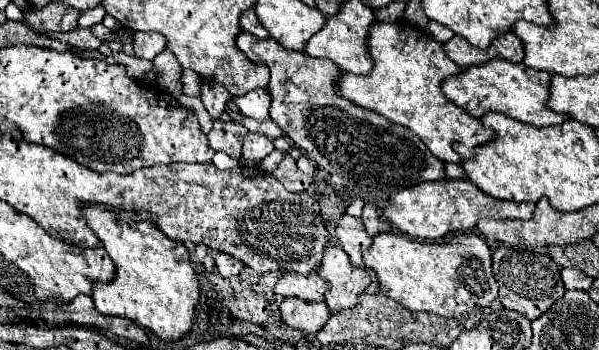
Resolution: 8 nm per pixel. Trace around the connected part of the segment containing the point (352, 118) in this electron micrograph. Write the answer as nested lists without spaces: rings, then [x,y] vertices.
[[[249,32],[239,34],[237,46],[255,64],[265,64],[271,70],[271,120],[305,150],[309,160],[329,174],[365,180],[365,184],[377,188],[407,188],[447,178],[445,162],[435,158],[411,130],[395,126],[385,116],[359,108],[337,94],[337,78],[343,72],[335,62],[287,50],[273,38],[259,40]]]

